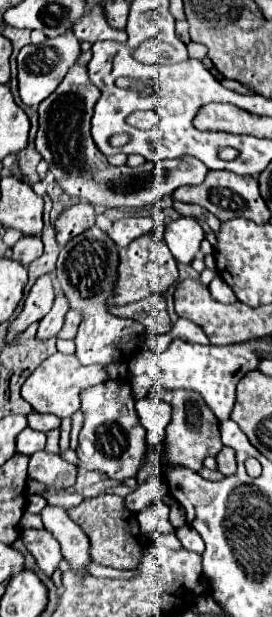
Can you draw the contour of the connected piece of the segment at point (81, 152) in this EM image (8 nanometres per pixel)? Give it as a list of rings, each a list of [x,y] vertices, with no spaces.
[[[78,63],[70,67],[62,83],[56,87],[54,95],[40,103],[40,129],[36,135],[36,149],[42,159],[50,165],[50,171],[56,177],[56,183],[66,195],[86,199],[90,205],[98,207],[144,207],[160,201],[164,195],[172,195],[182,185],[198,185],[206,179],[208,169],[202,161],[194,157],[166,159],[160,163],[146,161],[140,167],[120,165],[114,167],[108,163],[106,155],[98,151],[90,135],[90,119],[94,103],[98,101],[100,91],[90,83],[88,69]]]

